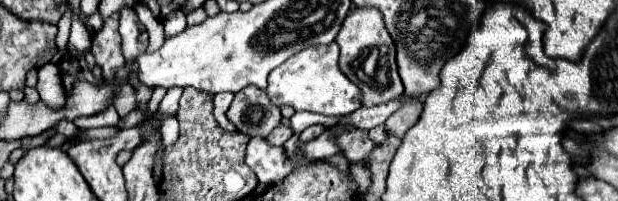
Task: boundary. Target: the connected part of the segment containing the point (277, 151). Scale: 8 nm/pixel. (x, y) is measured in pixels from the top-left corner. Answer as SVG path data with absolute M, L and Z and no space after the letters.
M251 137L245 161L255 171L259 183L265 185L273 185L293 171L293 163L285 157L283 147L273 147L263 137Z

